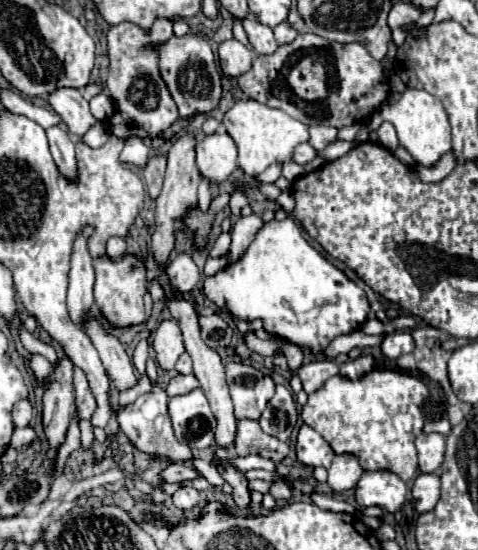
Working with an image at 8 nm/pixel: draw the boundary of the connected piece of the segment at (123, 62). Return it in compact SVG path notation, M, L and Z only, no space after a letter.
M157 19L151 27L151 33L147 35L141 27L133 23L121 23L109 29L107 43L109 43L109 79L107 89L111 99L115 101L115 113L109 117L109 131L127 141L131 137L143 139L147 147L161 149L165 145L163 133L179 119L175 101L171 99L171 93L167 91L167 85L163 83L159 69L157 69L157 55L153 51L147 51L145 45L149 43L163 43L173 35L173 23L169 19Z

